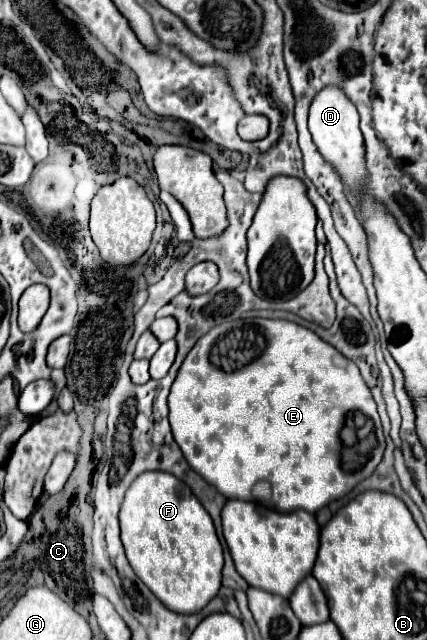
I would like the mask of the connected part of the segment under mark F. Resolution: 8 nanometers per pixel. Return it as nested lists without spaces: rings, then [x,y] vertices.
[[[144,471],[144,475],[138,475],[120,507],[120,531],[132,571],[174,613],[196,613],[218,593],[224,565],[222,545],[218,543],[210,515],[184,481],[164,471]]]

